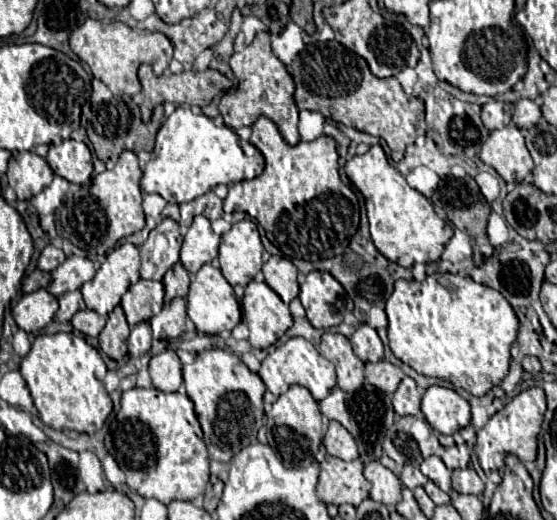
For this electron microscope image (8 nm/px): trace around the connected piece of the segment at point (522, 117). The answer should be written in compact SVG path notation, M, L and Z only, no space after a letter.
M517 100L513 104L513 122L519 128L531 128L541 120L541 110L533 100Z

